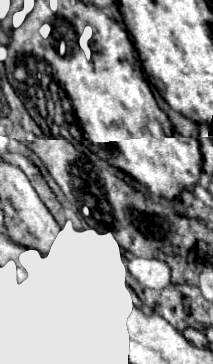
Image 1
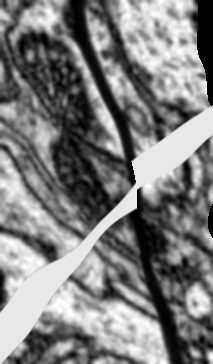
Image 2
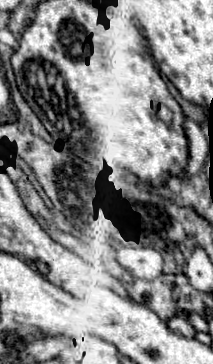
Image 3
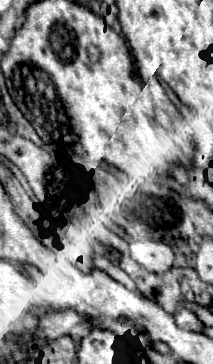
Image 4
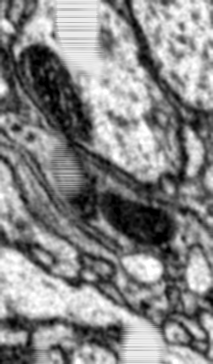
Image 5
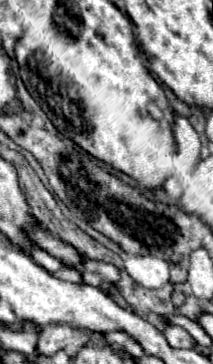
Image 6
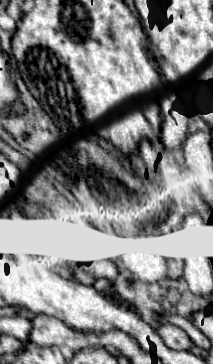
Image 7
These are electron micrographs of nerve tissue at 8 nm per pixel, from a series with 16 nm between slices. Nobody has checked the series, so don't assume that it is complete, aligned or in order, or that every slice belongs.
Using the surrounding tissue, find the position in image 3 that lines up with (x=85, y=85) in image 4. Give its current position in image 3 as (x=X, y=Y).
(x=98, y=81)

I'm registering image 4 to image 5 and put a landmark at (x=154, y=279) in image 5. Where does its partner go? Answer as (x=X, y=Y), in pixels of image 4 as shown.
(x=165, y=266)

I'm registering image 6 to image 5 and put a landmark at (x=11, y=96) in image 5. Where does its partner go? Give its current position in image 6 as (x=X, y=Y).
(x=15, y=101)

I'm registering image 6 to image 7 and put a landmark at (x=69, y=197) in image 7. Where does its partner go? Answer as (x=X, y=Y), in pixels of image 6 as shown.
(x=88, y=228)

